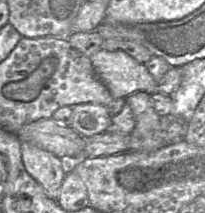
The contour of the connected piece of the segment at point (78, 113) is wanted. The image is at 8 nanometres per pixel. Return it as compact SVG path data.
M83 103L71 107L70 127L83 137L90 137L109 130L112 116L104 105Z

